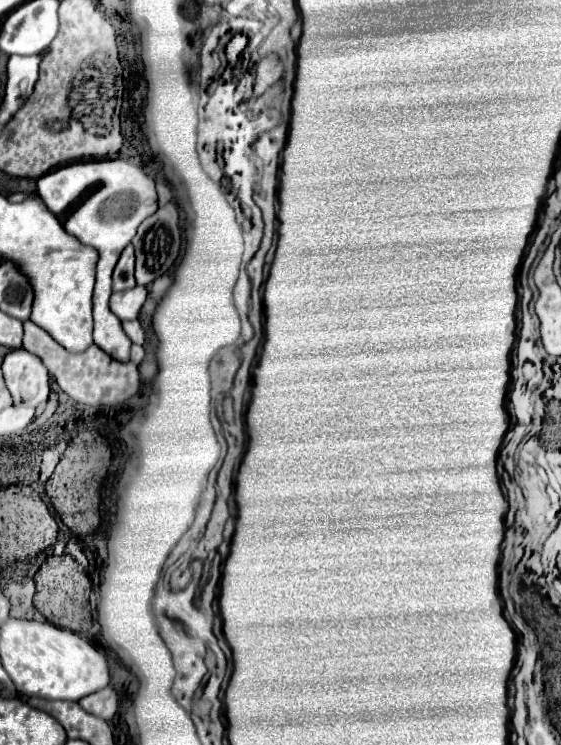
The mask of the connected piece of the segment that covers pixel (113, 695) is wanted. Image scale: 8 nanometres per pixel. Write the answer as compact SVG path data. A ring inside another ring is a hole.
M107 685L103 691L95 691L83 699L79 699L79 705L87 713L109 721L109 719L113 719L113 715L119 709L119 697L117 697L117 691L111 685Z

